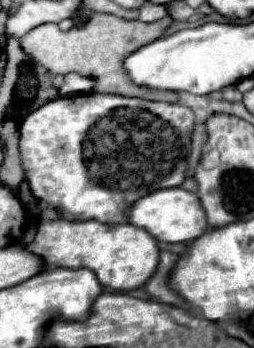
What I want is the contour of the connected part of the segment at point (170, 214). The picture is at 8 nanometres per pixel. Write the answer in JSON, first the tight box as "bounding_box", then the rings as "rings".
{"bounding_box":[129,187,209,243],"rings":[[[183,187],[159,189],[139,201],[135,201],[129,211],[129,223],[137,225],[141,229],[147,229],[157,241],[165,241],[165,243],[181,243],[181,241],[189,243],[209,229],[207,215],[199,203],[199,197],[191,191],[185,191]]]}

